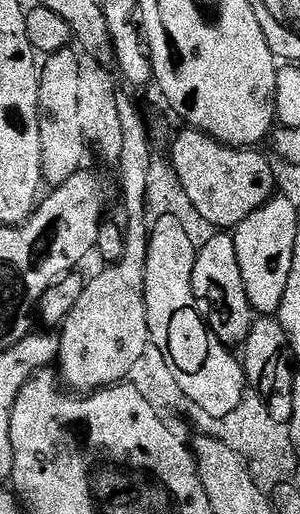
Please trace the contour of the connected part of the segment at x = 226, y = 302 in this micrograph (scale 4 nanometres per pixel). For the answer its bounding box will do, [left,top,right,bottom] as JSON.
[192,232,253,348]

